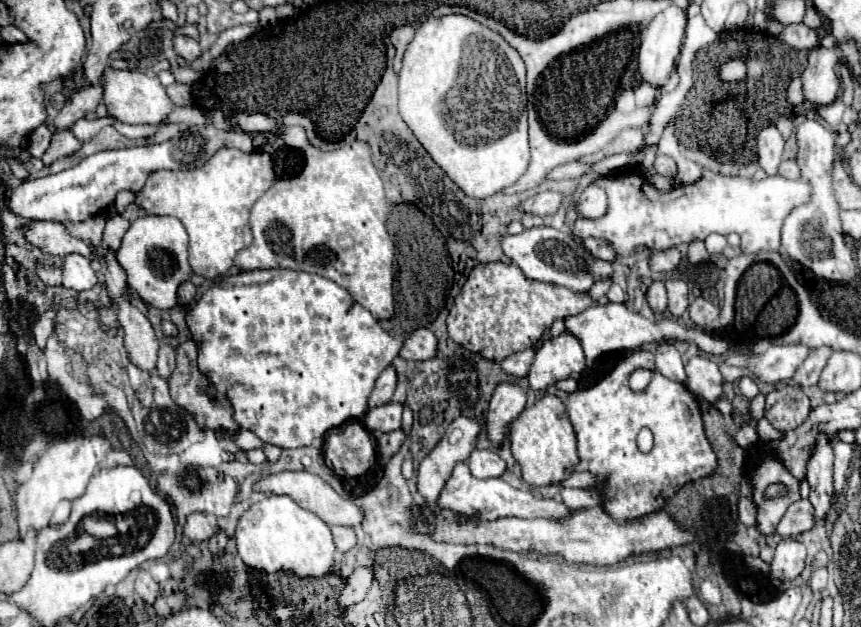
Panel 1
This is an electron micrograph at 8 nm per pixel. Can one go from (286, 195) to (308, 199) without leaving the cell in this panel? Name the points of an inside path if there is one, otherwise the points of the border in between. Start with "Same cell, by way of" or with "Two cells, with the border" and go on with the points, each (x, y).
Same cell, by way of (297, 196)

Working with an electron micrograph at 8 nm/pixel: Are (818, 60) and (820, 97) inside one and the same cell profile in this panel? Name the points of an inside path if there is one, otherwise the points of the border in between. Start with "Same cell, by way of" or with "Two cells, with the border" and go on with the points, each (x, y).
Same cell, by way of (822, 78)

